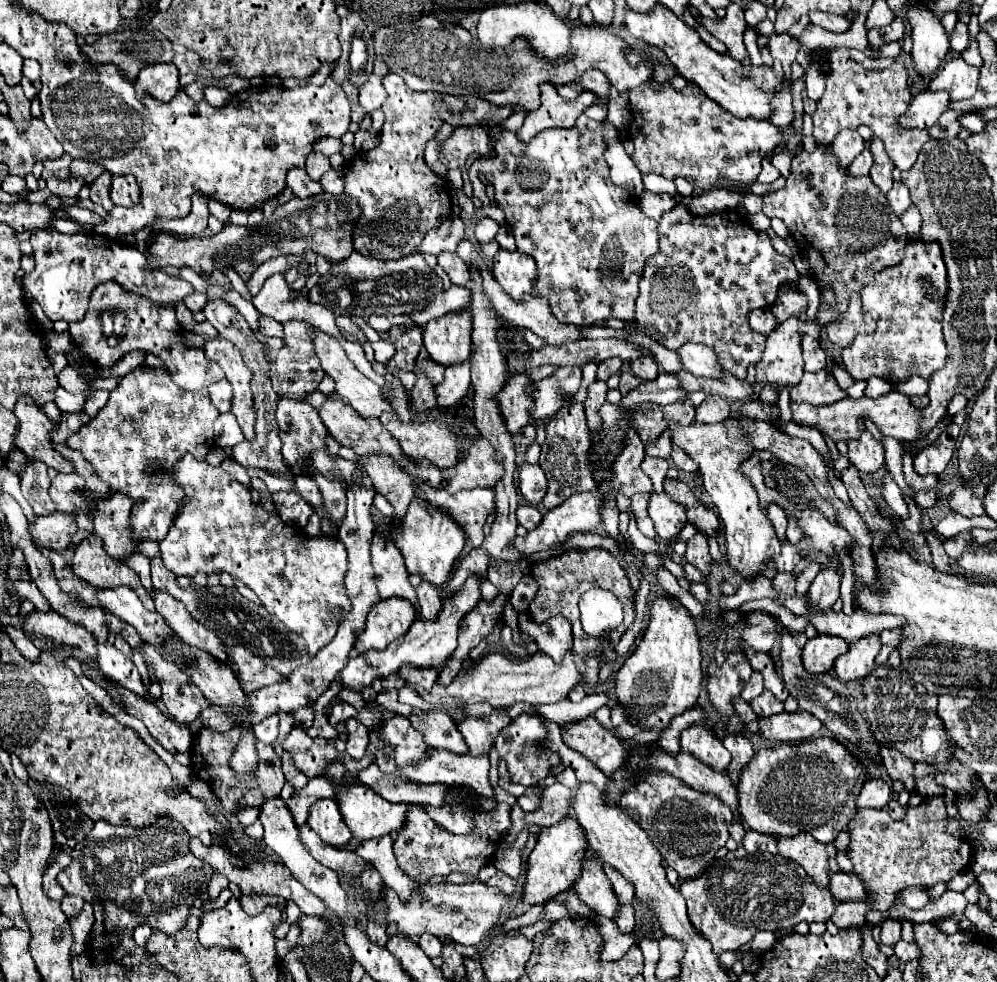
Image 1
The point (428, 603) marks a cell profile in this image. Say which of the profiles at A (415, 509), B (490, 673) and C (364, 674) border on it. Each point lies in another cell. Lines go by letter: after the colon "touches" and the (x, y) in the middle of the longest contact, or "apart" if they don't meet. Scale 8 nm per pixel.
A: touches (430, 583)
B: apart
C: touches (436, 616)

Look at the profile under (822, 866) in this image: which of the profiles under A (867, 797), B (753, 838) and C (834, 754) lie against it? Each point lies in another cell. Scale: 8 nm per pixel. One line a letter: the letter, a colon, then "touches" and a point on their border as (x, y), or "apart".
A: apart
B: touches (775, 843)
C: touches (808, 833)

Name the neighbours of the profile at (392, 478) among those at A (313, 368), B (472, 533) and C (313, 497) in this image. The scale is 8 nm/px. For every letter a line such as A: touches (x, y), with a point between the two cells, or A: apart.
A: apart
B: touches (414, 487)
C: apart

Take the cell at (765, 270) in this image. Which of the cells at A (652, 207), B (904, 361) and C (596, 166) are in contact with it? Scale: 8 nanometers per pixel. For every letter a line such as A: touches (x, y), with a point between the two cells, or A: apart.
A: touches (667, 211)
B: apart
C: touches (643, 270)

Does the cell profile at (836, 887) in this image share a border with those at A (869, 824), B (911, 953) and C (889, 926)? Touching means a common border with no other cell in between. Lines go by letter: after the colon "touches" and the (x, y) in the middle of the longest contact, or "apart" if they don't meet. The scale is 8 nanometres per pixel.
A: touches (863, 885)
B: apart
C: apart

